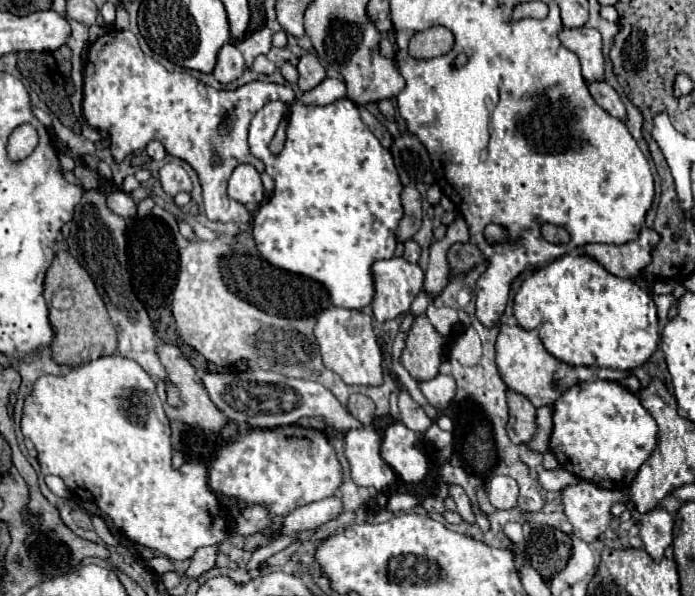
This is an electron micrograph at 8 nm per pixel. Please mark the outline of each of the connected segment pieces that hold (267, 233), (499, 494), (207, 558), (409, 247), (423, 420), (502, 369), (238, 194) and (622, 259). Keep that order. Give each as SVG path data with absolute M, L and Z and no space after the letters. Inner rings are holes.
M341 98L341 100L335 100L333 104L327 104L327 106L307 106L303 104L301 100L293 100L291 104L285 104L285 102L267 102L267 106L263 106L255 118L251 120L251 128L249 128L249 146L251 146L251 154L257 156L263 164L265 164L265 172L273 176L275 180L275 190L273 190L273 196L261 204L261 208L255 212L253 216L253 238L257 242L257 248L259 252L263 254L263 258L267 258L267 262L271 262L273 266L279 266L281 270L287 270L287 272L295 272L295 274L303 274L303 276L309 276L317 282L321 282L327 290L329 290L329 296L331 296L331 302L333 306L339 306L339 308L349 308L349 310L361 310L363 306L367 306L373 298L373 278L371 278L371 264L375 260L381 260L381 258L393 258L393 252L395 252L395 246L397 246L397 240L395 240L395 228L403 216L403 206L401 206L401 180L399 180L399 174L397 174L397 168L395 168L395 162L393 162L393 156L387 148L381 146L381 142L373 136L373 132L361 122L359 118L359 110L357 106L349 100L349 98ZM281 122L287 122L287 140L285 140L285 148L279 156L273 156L269 152L269 142L273 140L275 136L275 130L279 128Z
M493 476L489 480L487 494L489 494L489 502L497 510L511 510L517 504L519 488L517 488L517 482L509 476Z
M205 546L205 548L199 548L191 560L191 566L189 570L185 572L189 578L195 578L203 572L207 572L209 568L215 566L215 560L217 560L217 554L221 552L221 546Z
M407 240L407 242L405 242L403 258L409 260L409 262L417 262L417 260L419 260L419 254L421 254L421 246L419 246L415 240Z
M401 390L399 394L399 410L401 410L401 422L411 428L413 432L427 432L427 428L433 424L427 412L409 396L407 390Z
M501 326L499 338L497 338L497 370L503 382L509 390L515 390L517 394L523 394L533 402L535 408L539 406L551 406L555 398L559 398L565 390L569 390L577 382L593 382L593 380L619 380L621 376L629 376L629 372L617 372L607 368L571 368L557 358L553 358L543 342L539 340L539 334L535 330L523 330L521 326Z
M241 164L229 178L227 194L241 204L259 204L265 198L261 176L249 164Z
M643 228L639 236L621 246L611 244L585 244L581 254L599 262L607 272L621 278L639 276L641 268L645 268L651 260L651 250L659 242L659 234L651 228Z

